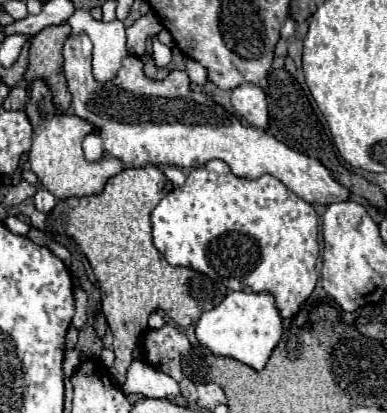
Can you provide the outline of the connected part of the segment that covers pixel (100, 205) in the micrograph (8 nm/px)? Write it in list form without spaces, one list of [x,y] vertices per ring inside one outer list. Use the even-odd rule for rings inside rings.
[[[157,166],[129,168],[109,178],[99,196],[67,198],[57,202],[49,214],[53,228],[59,234],[71,236],[87,256],[103,290],[103,314],[113,332],[115,364],[109,368],[115,384],[125,382],[125,372],[133,362],[133,348],[139,334],[147,328],[151,312],[165,310],[179,326],[195,324],[203,312],[213,310],[227,294],[221,282],[207,278],[191,268],[171,266],[153,246],[151,210],[165,194],[167,176]]]

